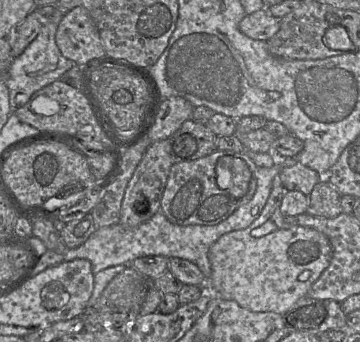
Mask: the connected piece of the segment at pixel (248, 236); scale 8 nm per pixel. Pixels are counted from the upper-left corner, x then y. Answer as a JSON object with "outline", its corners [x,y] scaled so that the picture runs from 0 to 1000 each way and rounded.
{"outline":[[[764,518],[747,579],[717,637],[681,670],[622,684],[586,719],[578,751],[589,798],[575,825],[594,865],[650,877],[706,912],[764,912],[783,921],[853,863],[867,830],[911,781],[922,749],[911,696],[875,670],[808,658],[792,646],[778,617],[792,558],[778,520]]]}

